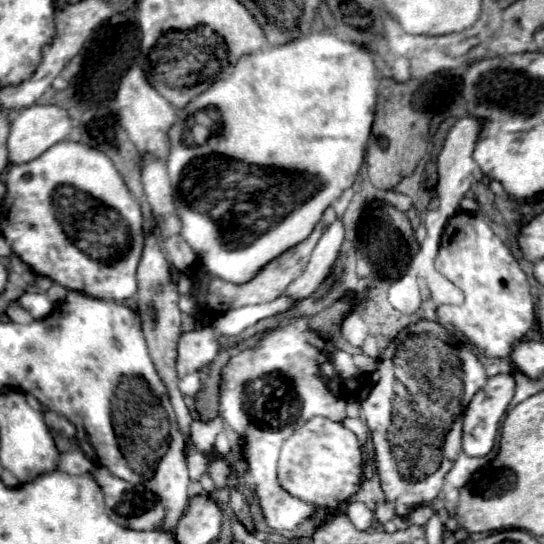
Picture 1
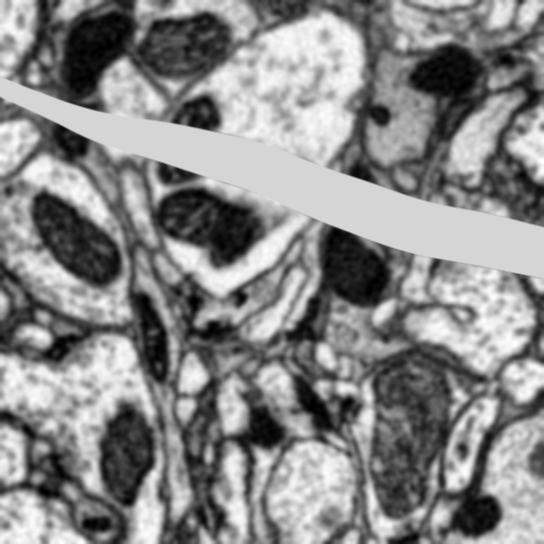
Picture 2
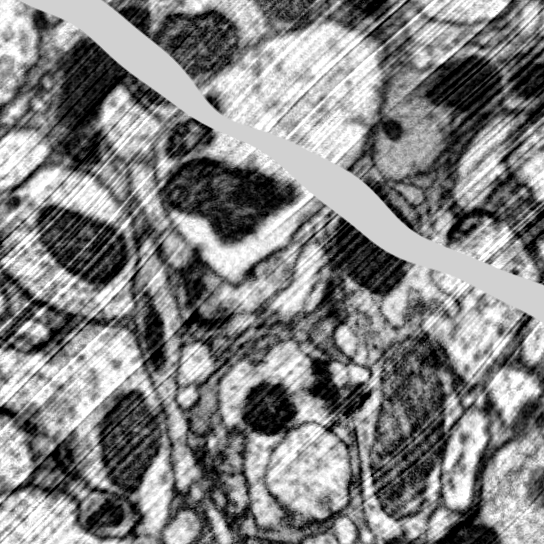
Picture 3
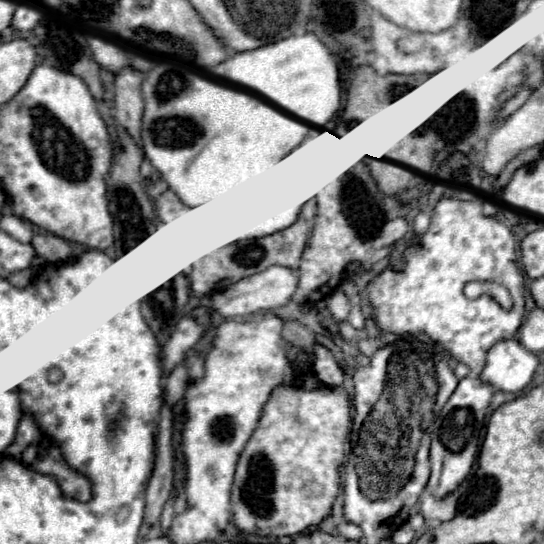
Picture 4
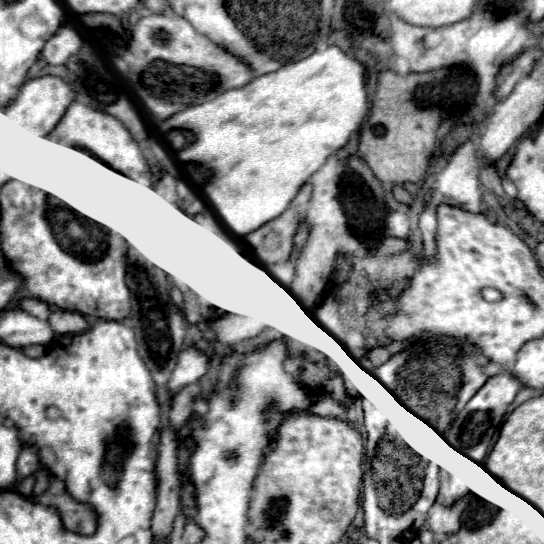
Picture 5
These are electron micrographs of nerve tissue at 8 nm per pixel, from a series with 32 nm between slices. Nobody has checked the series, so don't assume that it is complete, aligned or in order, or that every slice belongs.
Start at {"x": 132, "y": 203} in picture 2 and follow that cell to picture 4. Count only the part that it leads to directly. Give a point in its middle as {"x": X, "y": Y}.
{"x": 128, "y": 104}

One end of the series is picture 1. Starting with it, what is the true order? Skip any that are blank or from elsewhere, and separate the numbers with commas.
1, 3, 2, 5, 4

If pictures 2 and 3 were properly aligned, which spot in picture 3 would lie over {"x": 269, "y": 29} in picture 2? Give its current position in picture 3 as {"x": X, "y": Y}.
{"x": 275, "y": 38}

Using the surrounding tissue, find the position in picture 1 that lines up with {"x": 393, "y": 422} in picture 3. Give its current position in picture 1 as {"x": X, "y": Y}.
{"x": 408, "y": 401}

